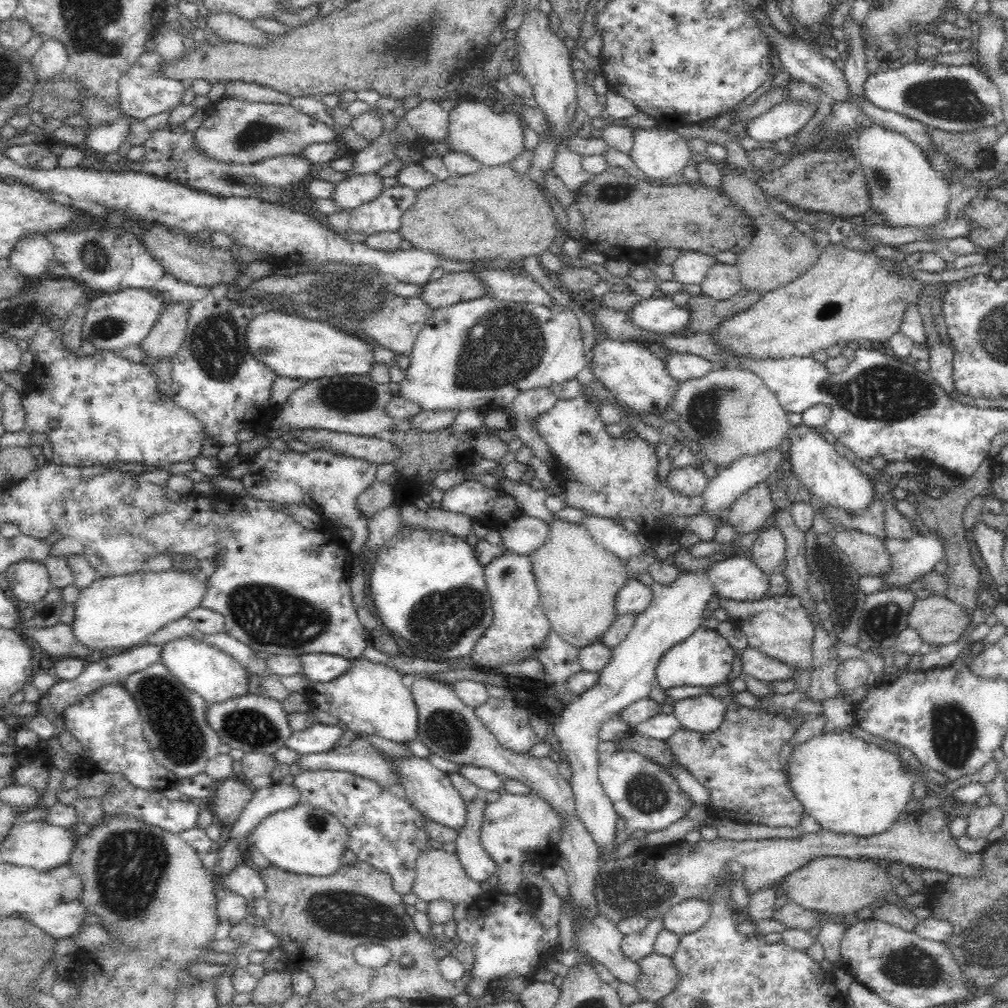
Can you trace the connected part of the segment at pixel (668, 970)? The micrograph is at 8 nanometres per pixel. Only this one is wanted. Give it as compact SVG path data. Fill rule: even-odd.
M651 953L638 965L642 975L633 986L642 997L641 1002L662 1001L679 984L678 970L668 956Z

